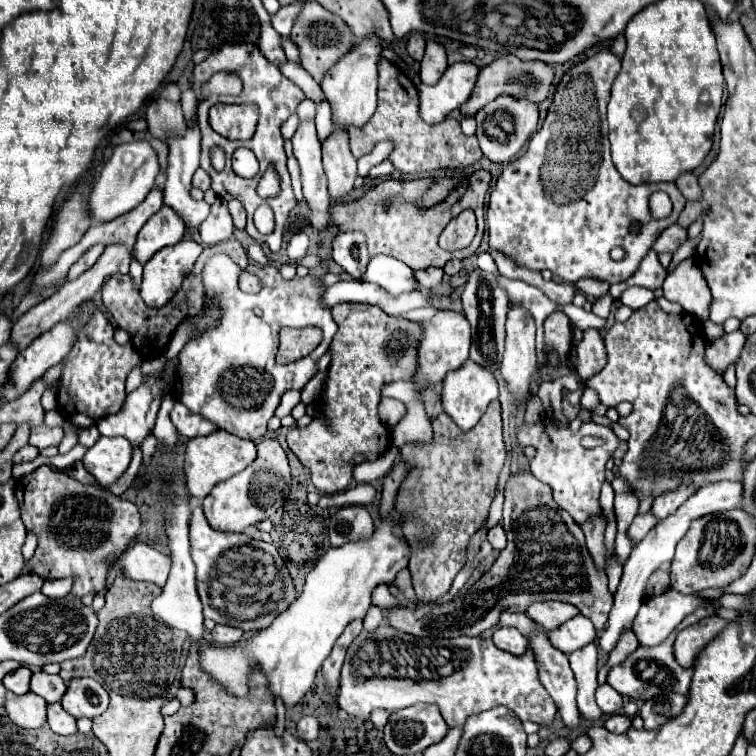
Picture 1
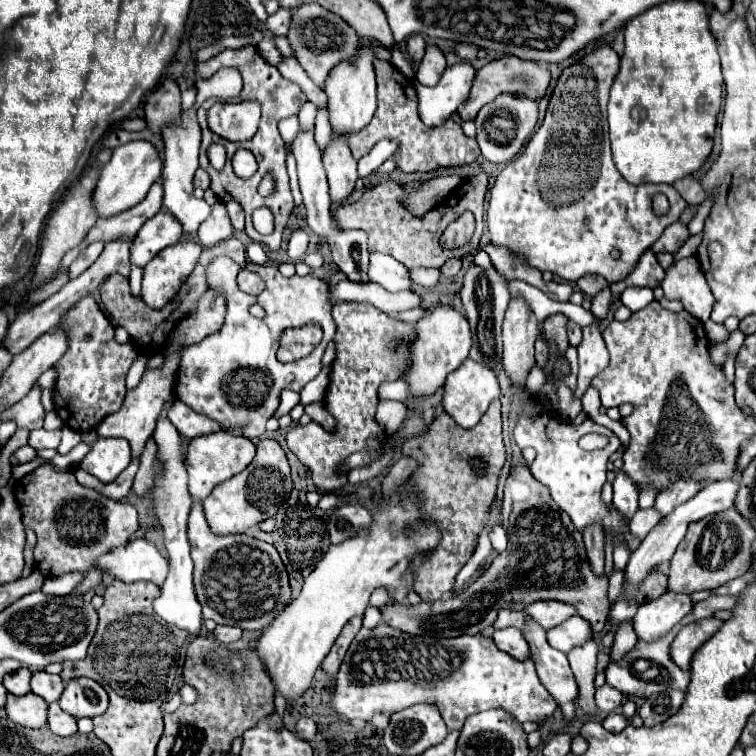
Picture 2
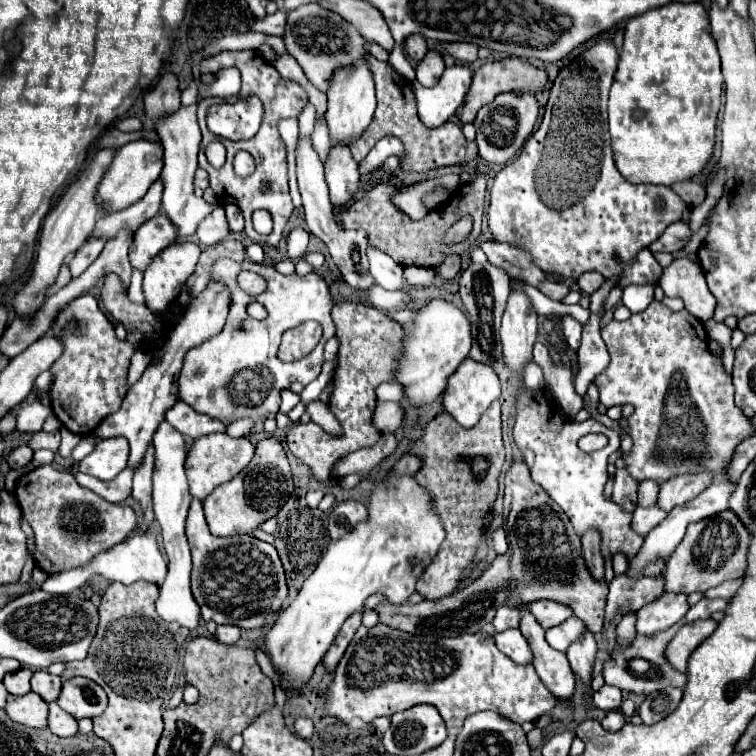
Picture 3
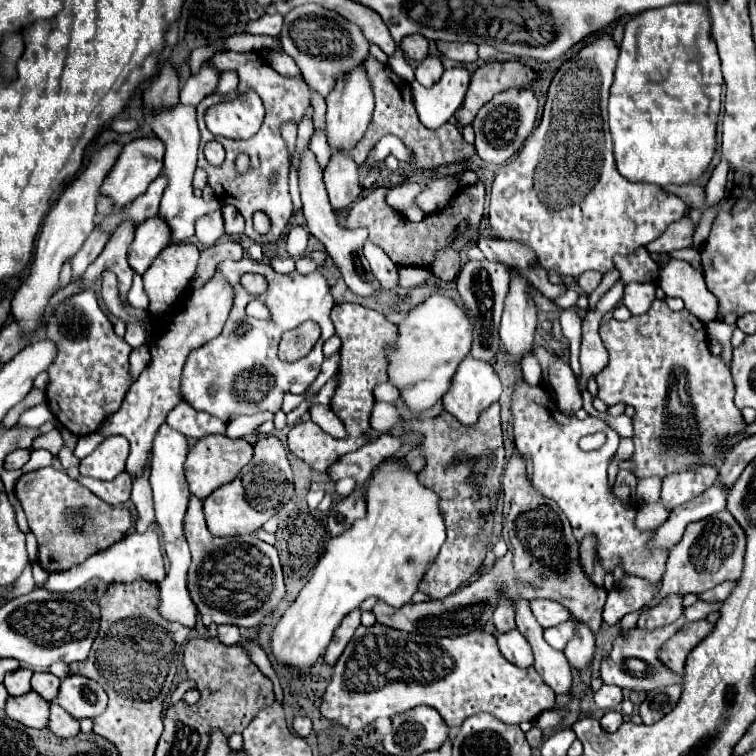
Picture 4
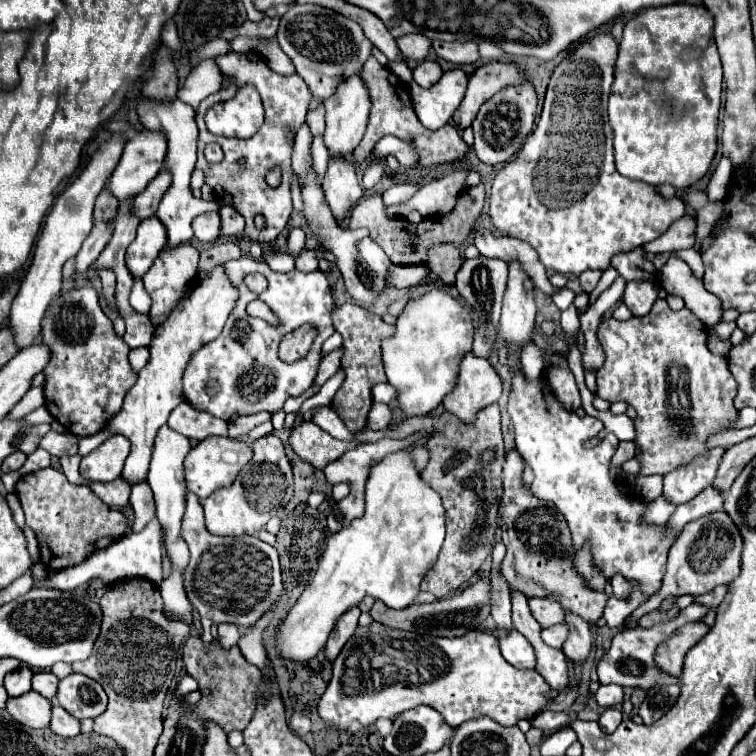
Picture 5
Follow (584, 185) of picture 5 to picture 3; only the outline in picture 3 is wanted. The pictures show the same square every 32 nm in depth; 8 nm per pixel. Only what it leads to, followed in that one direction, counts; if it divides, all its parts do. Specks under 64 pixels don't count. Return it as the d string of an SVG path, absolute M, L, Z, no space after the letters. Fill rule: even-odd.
M598 40L594 46L586 48L574 62L566 64L552 88L550 88L550 98L544 110L544 118L538 130L534 130L534 134L526 140L522 152L518 154L516 160L512 160L510 164L506 164L494 178L492 190L490 190L490 206L488 206L488 226L492 232L492 238L496 242L508 242L508 244L518 244L520 248L528 250L534 256L534 264L538 268L542 268L544 272L552 272L558 274L562 278L578 278L584 272L600 272L602 276L622 276L622 268L620 264L616 264L614 256L618 254L622 260L632 260L636 256L636 252L640 252L642 248L648 248L672 222L678 222L682 218L682 212L686 210L684 200L674 194L668 186L656 186L656 184L632 184L626 178L622 178L622 174L618 172L618 168L614 166L614 158L612 158L612 146L610 146L610 134L608 134L608 114L606 114L606 104L608 104L608 90L612 86L614 74L616 74L616 66L618 66L618 50L614 48L612 40ZM658 200L664 202L664 206L658 206Z

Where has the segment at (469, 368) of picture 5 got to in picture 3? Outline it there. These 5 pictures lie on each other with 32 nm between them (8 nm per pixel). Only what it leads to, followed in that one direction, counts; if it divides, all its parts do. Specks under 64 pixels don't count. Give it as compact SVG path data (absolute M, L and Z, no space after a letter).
M466 358L448 380L448 388L444 392L444 410L452 414L464 428L472 428L478 424L482 412L498 398L500 398L500 380L492 370L492 366Z

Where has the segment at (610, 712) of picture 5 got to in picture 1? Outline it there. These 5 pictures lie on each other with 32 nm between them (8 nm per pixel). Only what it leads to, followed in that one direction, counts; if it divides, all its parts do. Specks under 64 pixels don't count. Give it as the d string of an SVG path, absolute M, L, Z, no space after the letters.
M614 714L614 716L608 716L606 718L606 722L604 722L604 728L608 730L608 732L614 732L614 734L622 734L622 732L626 732L628 728L630 728L630 718L628 716L624 716L624 714Z

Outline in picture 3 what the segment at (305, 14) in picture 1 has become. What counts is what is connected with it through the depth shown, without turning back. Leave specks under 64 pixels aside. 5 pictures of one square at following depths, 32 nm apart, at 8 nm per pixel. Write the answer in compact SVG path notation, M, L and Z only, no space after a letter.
M304 4L296 10L288 12L286 30L284 30L284 44L290 56L296 58L300 68L304 70L306 78L320 90L326 92L332 80L332 74L338 68L354 66L360 58L368 54L368 42L360 36L358 28L346 22L336 12L322 8L320 4Z

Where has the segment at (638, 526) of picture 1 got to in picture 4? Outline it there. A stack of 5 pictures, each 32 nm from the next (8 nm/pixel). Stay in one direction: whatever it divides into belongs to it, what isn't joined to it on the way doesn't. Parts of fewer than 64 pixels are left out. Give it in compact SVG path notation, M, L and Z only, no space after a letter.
M662 500L654 502L654 504L644 504L640 508L640 516L636 516L636 524L640 524L640 528L658 528L660 524L664 524L670 516L670 508L662 504Z

